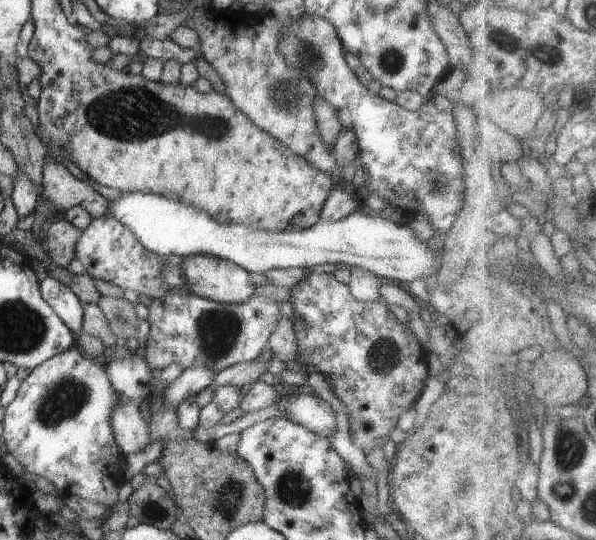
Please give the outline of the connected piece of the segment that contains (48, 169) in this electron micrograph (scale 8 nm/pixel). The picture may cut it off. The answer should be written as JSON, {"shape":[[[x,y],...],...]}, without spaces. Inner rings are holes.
{"shape":[[[48,157],[42,170],[42,198],[52,204],[56,212],[66,212],[75,206],[82,206],[92,218],[108,216],[108,203],[100,193],[98,193],[92,183],[82,181],[74,177],[64,164],[57,162],[54,158]]]}

